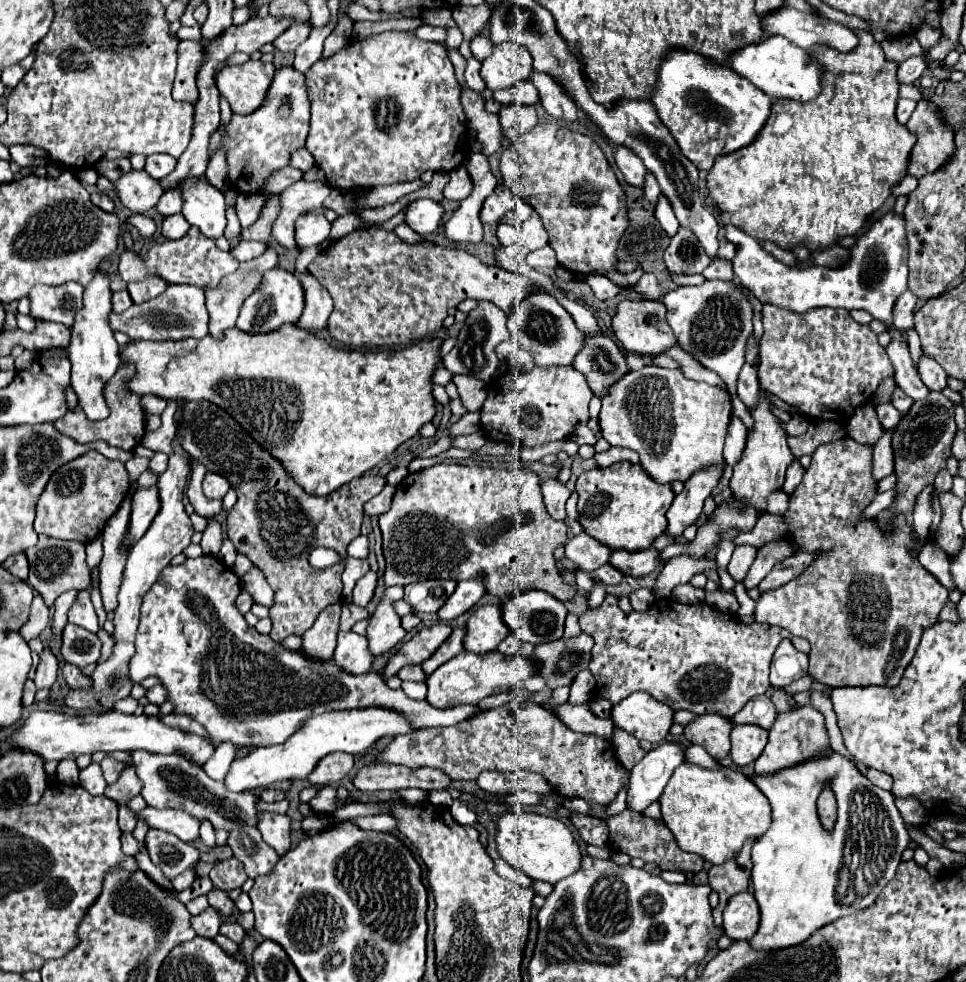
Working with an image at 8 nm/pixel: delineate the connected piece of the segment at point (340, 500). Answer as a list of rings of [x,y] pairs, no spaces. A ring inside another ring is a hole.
[[[206,401],[186,403],[180,439],[186,449],[196,449],[196,461],[208,471],[226,477],[238,493],[236,505],[228,511],[228,539],[240,555],[246,555],[264,573],[276,593],[276,605],[270,609],[270,637],[274,641],[282,641],[288,635],[302,637],[322,609],[342,601],[346,547],[360,535],[362,507],[384,489],[386,477],[362,475],[346,483],[338,493],[326,497],[306,495],[294,479],[288,479],[288,471],[278,459],[272,459],[224,409]],[[316,547],[334,549],[340,561],[326,569],[314,569],[308,565],[308,555]]]

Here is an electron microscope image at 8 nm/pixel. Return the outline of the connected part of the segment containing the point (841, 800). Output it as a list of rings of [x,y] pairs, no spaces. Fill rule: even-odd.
[[[842,755],[830,759],[814,759],[774,775],[752,775],[752,781],[768,797],[772,805],[772,825],[752,847],[752,887],[760,907],[760,925],[748,941],[754,951],[778,951],[804,943],[816,929],[856,911],[870,907],[884,885],[896,875],[902,851],[910,843],[904,819],[900,817],[890,791],[874,787],[870,779]],[[824,787],[830,787],[838,803],[838,821],[832,833],[824,831],[816,815],[816,799]]]

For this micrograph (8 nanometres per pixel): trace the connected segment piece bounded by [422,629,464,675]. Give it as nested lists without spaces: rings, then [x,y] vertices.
[[[454,629],[450,639],[442,643],[442,647],[422,663],[422,669],[426,675],[432,675],[442,663],[450,661],[454,655],[458,655],[460,651],[464,651],[464,645],[462,645],[462,639],[464,639],[464,629]]]

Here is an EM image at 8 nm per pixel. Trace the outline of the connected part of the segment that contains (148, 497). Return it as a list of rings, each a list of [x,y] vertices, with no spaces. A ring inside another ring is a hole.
[[[156,485],[152,487],[138,487],[138,491],[132,495],[132,519],[128,529],[128,547],[132,547],[150,527],[152,519],[160,511],[160,499],[156,493]]]

